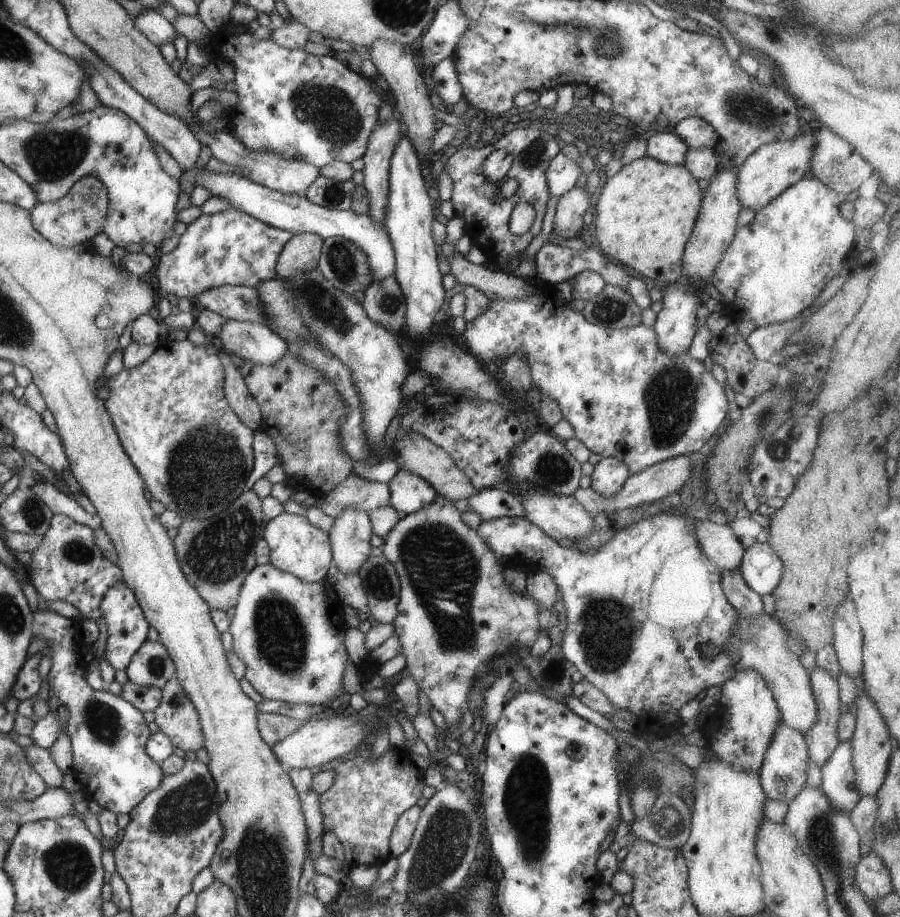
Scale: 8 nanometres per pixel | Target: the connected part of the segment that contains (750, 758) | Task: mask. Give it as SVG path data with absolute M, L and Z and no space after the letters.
M754 668L736 670L732 678L728 678L721 687L722 698L716 706L722 706L726 718L726 728L706 728L700 730L704 736L708 736L708 744L712 752L720 756L722 762L732 766L734 770L754 770L758 772L764 764L764 754L768 750L768 744L774 736L774 730L781 720L781 711L778 710L773 693L768 688L764 676L756 672Z

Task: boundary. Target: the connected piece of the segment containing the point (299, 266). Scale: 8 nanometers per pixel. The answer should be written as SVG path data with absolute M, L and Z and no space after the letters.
M301 233L290 238L278 258L277 277L292 278L298 272L317 269L323 242L324 239L314 233Z

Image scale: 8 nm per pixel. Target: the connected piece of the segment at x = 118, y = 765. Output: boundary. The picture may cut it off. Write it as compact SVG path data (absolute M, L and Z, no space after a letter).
M46 608L46 610L37 609L33 612L33 632L34 635L32 636L33 642L36 638L44 640L46 643L49 642L49 646L45 646L44 648L51 648L52 649L52 655L50 656L52 666L50 667L50 681L48 684L50 685L50 690L54 692L54 695L57 697L58 700L58 707L59 706L65 706L67 710L69 711L70 718L68 718L68 726L66 726L69 735L69 741L71 744L71 752L73 756L72 762L69 764L68 771L73 774L74 779L76 780L76 783L81 786L81 791L83 792L84 798L88 802L95 801L98 802L98 805L101 808L104 808L105 810L110 810L110 812L114 812L114 814L118 815L130 815L130 812L132 812L132 808L140 802L140 800L144 799L144 796L146 794L149 794L152 792L152 790L155 790L160 786L160 782L162 782L162 778L164 778L164 774L160 768L160 765L148 754L146 754L146 744L148 742L148 739L150 738L150 730L149 730L149 724L144 719L144 714L140 712L140 710L137 710L132 704L129 704L124 698L121 698L121 696L115 696L114 694L110 694L107 690L94 690L88 685L87 682L87 664L83 662L83 655L82 655L82 648L85 644L85 639L82 635L82 632L84 630L84 623L81 619L70 619L70 618L64 618L64 616L61 616L54 610L50 610L49 608Z

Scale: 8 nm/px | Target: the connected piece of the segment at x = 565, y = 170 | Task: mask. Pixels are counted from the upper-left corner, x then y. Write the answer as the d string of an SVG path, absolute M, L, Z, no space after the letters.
M562 152L552 158L547 174L547 186L552 197L560 197L577 185L581 166L569 160Z

